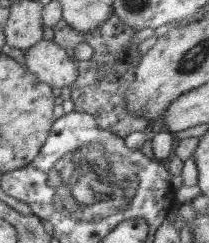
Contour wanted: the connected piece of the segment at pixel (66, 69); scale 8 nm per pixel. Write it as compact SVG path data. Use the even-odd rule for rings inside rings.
M43 40L31 47L25 50L27 69L34 72L41 82L60 89L75 84L75 80L80 78L80 70L67 51L53 40Z

